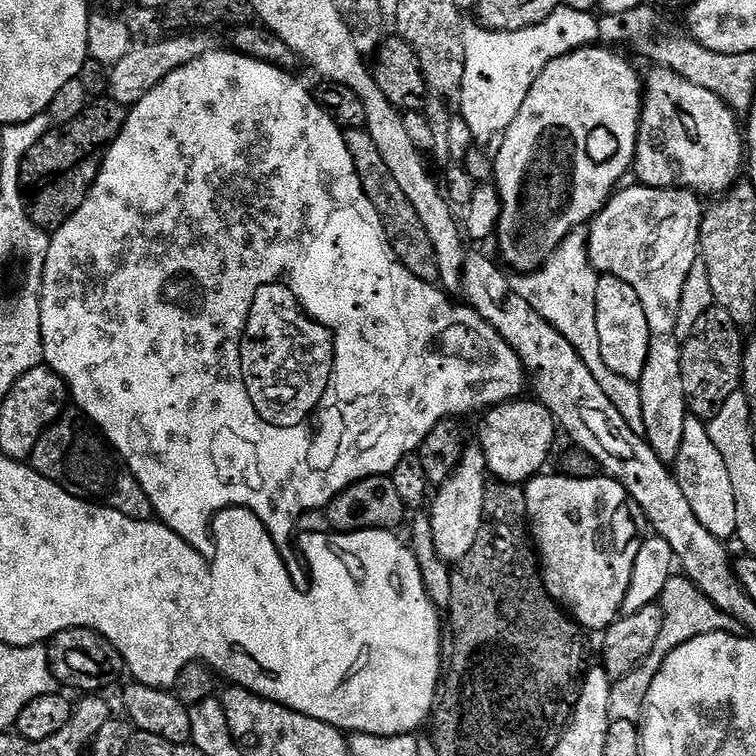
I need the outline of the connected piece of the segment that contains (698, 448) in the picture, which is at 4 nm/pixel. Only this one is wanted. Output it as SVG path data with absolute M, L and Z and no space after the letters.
M689 415L682 431L681 449L674 463L674 475L678 486L682 486L682 494L686 494L686 502L690 502L690 510L694 510L694 518L714 534L714 538L725 542L736 535L736 519L734 518L734 482L730 482L730 473L726 470L726 462L714 442L710 442L707 423Z

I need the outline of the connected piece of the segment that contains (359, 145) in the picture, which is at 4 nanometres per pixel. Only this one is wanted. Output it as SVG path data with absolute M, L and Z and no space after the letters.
M349 128L344 132L344 141L350 150L350 158L354 158L354 170L358 170L362 190L382 218L388 241L392 251L396 253L396 259L406 266L406 270L410 270L410 274L414 274L420 280L435 281L437 275L434 246L414 206L410 206L410 200L406 198L406 194L402 194L402 186L398 186L398 182L394 182L394 174L386 170L386 162L382 162L382 154L378 154L378 146L374 146L374 138L370 138L370 134L364 128Z

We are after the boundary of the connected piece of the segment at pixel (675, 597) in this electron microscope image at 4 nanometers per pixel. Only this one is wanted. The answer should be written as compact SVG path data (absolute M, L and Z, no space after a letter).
M673 574L669 578L658 603L662 610L662 630L658 633L658 642L654 642L654 650L650 650L650 654L646 654L644 661L629 676L613 683L610 690L609 721L639 721L642 706L646 702L646 694L650 690L650 682L654 682L658 670L662 670L662 662L666 662L668 655L674 650L678 650L678 646L682 646L702 634L728 632L731 636L741 635L742 627L739 621L730 614L724 613L718 606L714 606L714 602L710 602L710 598L706 598L699 592L696 583L683 574Z

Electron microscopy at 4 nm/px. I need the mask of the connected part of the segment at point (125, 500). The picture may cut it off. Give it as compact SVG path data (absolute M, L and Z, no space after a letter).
M65 414L45 430L36 444L35 467L74 498L118 510L118 514L126 514L131 520L153 519L150 498L119 453L87 419L76 416Z

